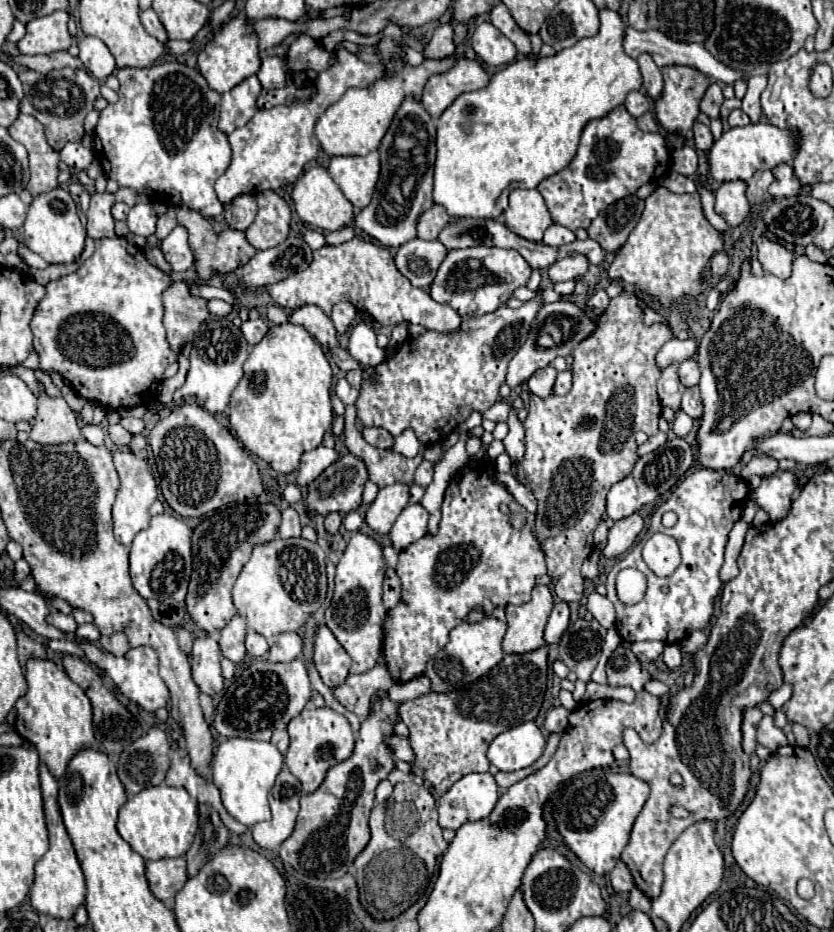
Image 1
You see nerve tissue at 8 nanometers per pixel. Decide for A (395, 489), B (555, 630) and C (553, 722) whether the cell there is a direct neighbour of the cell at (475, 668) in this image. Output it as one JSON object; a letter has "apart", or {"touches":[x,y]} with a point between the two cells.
{"A":"apart","B":"apart","C":"apart"}

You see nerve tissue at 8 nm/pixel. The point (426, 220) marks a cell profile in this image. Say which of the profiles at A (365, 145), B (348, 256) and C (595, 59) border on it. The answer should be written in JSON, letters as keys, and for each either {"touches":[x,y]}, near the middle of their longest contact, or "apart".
{"A":"apart","B":"apart","C":{"touches":[443,209]}}

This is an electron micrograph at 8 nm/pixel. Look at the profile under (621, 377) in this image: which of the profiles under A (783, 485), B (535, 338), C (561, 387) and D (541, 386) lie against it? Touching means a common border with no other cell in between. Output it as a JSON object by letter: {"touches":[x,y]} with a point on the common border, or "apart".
{"A":"apart","B":{"touches":[589,335]},"C":{"touches":[570,388]},"D":{"touches":[539,395]}}

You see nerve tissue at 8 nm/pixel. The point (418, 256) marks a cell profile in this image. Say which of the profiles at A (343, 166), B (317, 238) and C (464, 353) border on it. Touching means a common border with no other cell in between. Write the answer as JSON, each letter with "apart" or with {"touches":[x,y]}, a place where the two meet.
{"A":"apart","B":"apart","C":"apart"}

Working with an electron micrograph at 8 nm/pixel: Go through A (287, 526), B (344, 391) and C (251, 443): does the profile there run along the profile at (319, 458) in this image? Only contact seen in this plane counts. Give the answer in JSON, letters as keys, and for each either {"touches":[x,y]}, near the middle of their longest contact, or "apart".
{"A":"apart","B":"apart","C":{"touches":[302,454]}}

